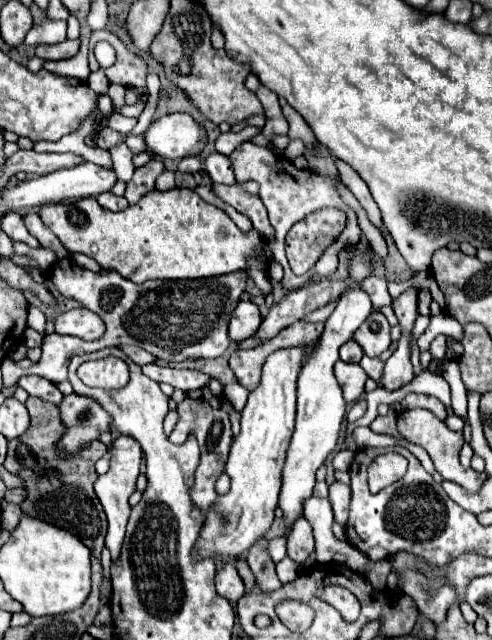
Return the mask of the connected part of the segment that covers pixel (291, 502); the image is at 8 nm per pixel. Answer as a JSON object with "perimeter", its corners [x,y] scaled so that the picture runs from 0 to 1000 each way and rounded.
{"perimeter":[[[732,450],[707,453],[691,469],[675,494],[663,500],[659,519],[638,544],[638,550],[618,566],[606,588],[606,647],[602,647],[602,672],[585,700],[577,738],[573,738],[573,769],[569,769],[569,794],[581,809],[581,831],[598,819],[602,809],[614,806],[614,781],[634,775],[634,763],[642,753],[642,734],[659,725],[663,713],[679,703],[691,678],[691,666],[703,647],[703,625],[695,622],[695,609],[679,591],[679,569],[691,559],[687,547],[699,534],[715,528],[724,513],[744,500],[756,488],[756,472]]]}

